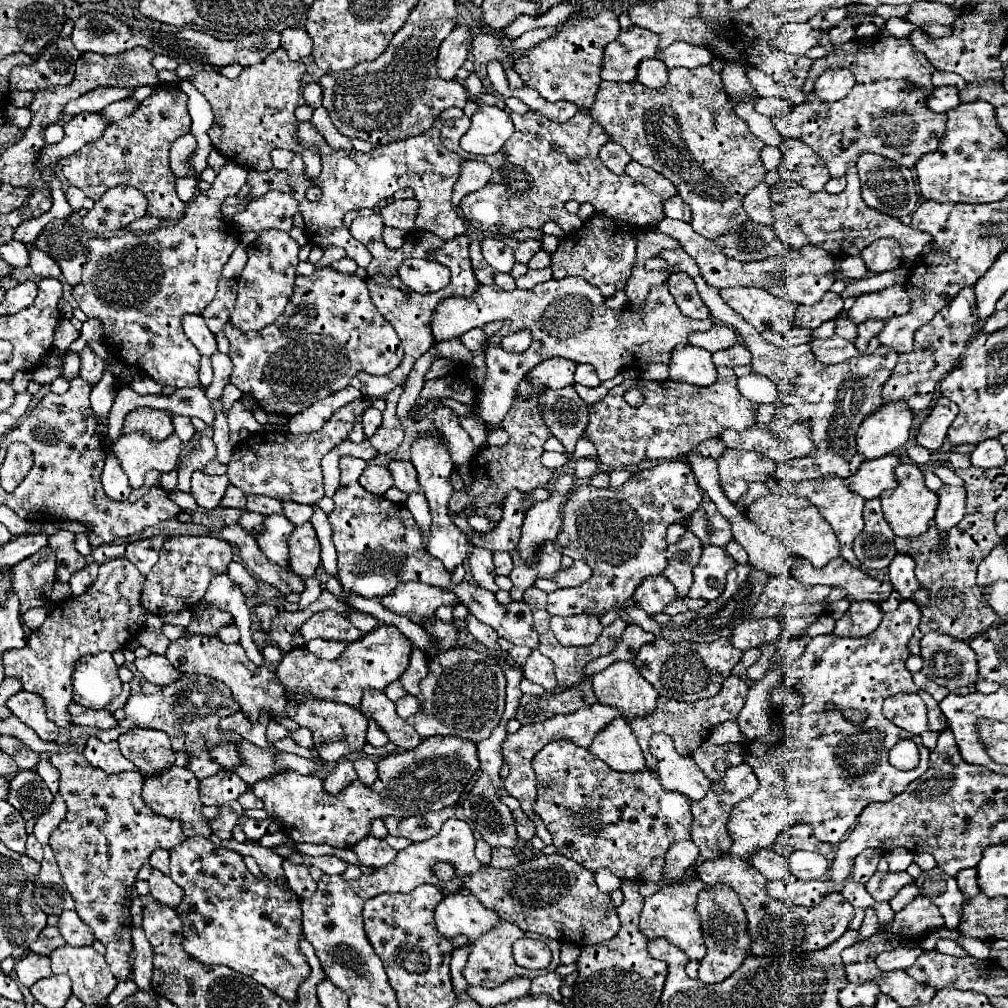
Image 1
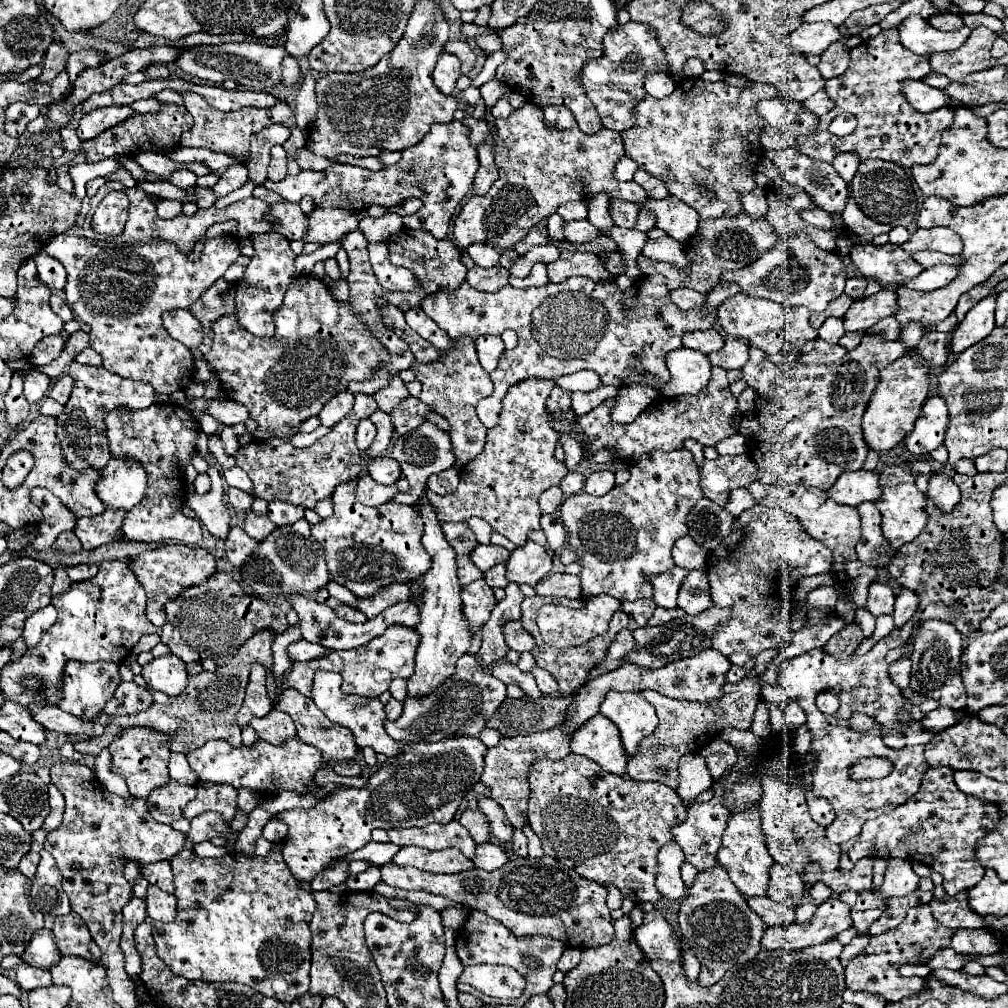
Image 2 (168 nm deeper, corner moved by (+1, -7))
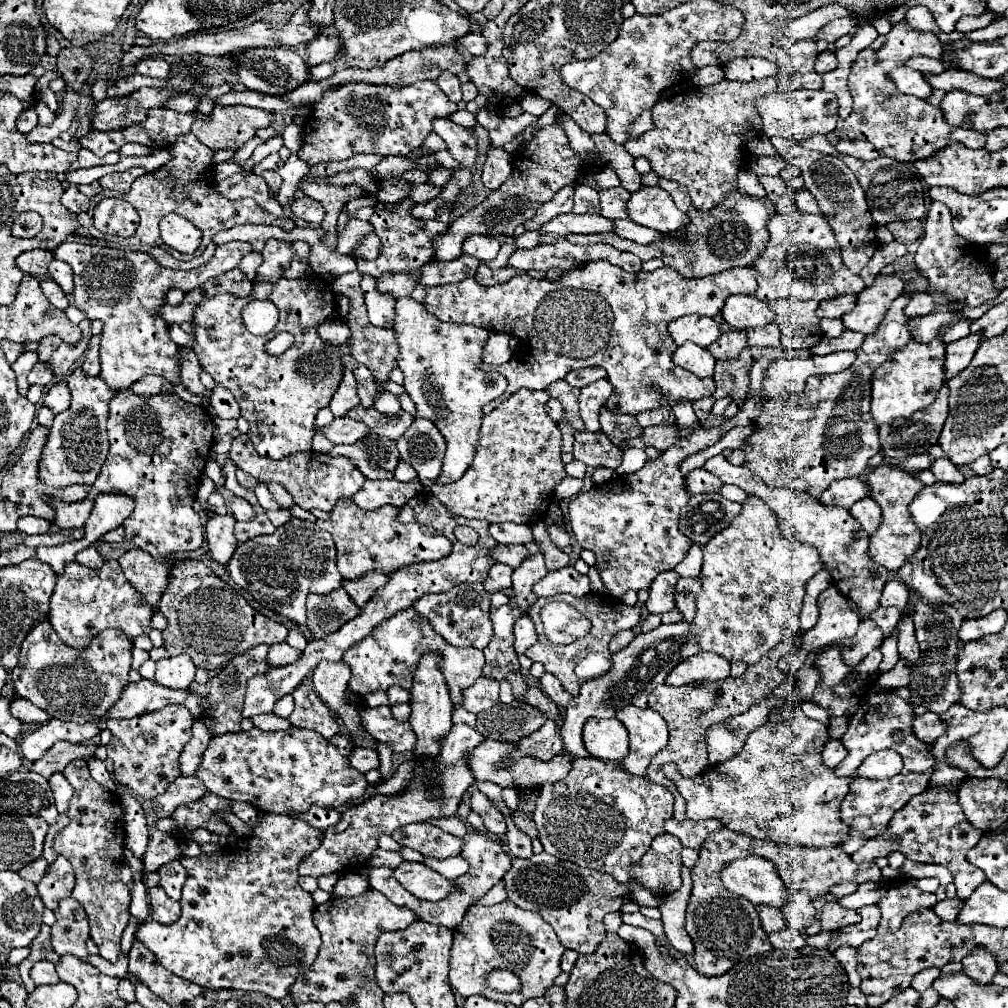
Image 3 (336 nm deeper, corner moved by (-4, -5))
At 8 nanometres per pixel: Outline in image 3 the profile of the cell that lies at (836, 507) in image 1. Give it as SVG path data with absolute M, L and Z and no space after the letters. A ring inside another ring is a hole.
M724 456L710 458L704 464L704 468L716 474L722 482L736 484L744 492L750 492L762 498L764 504L776 514L784 538L814 546L822 558L824 570L830 572L834 584L838 584L840 592L858 606L862 616L874 612L880 606L882 588L888 582L888 570L870 560L870 556L866 554L868 534L862 530L862 526L858 526L858 522L854 522L854 518L850 518L850 512L846 508L822 506L810 494L800 492L800 490L768 488L756 474L752 474L752 470L748 470L746 466L734 466Z

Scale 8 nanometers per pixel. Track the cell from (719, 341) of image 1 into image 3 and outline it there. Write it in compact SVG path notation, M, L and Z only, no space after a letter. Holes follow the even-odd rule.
M682 316L668 324L668 334L680 346L684 342L694 342L702 348L708 348L718 336L718 324L706 316Z

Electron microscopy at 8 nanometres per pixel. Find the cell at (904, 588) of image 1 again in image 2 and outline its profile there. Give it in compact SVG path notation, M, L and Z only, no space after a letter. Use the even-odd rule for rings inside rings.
M901 588L901 592L895 598L895 614L893 614L895 626L901 626L901 624L905 624L905 620L911 620L915 616L917 608L919 608L917 594L907 588Z

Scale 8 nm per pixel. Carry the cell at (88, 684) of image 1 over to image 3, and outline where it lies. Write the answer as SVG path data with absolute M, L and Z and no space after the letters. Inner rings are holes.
M48 620L30 630L22 642L20 662L10 672L10 680L20 698L34 698L34 704L64 722L86 724L102 718L108 708L118 702L122 690L128 686L128 672L132 664L132 640L122 630L102 630L92 646L68 652L68 646L58 638Z

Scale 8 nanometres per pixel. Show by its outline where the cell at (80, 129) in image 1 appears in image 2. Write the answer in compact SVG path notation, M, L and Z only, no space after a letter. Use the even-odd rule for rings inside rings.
M121 106L97 108L97 110L89 112L89 116L83 116L79 120L79 126L77 126L75 132L81 140L91 140L91 138L99 136L101 132L105 132L107 128L123 122L131 114L135 114L135 112L129 112L129 106L127 108L121 108Z

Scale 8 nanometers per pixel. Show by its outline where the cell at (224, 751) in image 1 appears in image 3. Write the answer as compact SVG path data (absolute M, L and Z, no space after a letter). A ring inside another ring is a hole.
M252 728L248 732L238 734L222 734L214 736L210 746L206 748L202 762L196 770L196 776L204 782L204 786L226 798L236 802L248 802L256 806L260 812L276 812L276 814L302 814L308 812L310 806L322 808L336 808L348 804L350 800L362 798L368 782L362 772L354 770L348 762L350 752L354 750L354 740L344 734L336 734L334 738L322 738L318 732L306 728L288 728L288 738L284 732L262 732Z

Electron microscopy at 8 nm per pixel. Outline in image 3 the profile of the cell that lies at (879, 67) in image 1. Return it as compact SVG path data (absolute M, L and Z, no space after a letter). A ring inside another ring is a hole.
M904 22L896 24L888 34L878 36L874 42L884 42L884 50L878 44L870 44L864 48L858 58L852 62L852 72L848 76L848 88L854 98L854 110L846 120L840 120L836 130L826 138L832 144L840 140L864 140L876 146L882 156L896 158L898 162L914 162L920 158L928 158L950 142L960 142L966 148L984 148L986 134L978 134L976 130L954 128L942 118L942 110L938 106L930 106L928 102L898 94L896 86L886 78L886 72L904 66L912 56L942 56L942 42L932 32L918 32Z

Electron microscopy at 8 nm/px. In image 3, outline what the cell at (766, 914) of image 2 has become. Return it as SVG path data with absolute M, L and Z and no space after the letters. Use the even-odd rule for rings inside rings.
M756 906L756 912L760 916L760 924L762 924L762 930L766 934L772 934L772 932L778 932L784 928L784 912L778 910L778 908L770 908L770 906Z

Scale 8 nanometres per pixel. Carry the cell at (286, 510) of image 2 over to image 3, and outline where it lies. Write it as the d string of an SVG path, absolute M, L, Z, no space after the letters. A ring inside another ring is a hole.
M270 484L270 486L268 486L268 490L270 490L270 494L274 496L274 500L276 500L282 508L292 508L294 500L290 498L290 494L288 494L280 484Z

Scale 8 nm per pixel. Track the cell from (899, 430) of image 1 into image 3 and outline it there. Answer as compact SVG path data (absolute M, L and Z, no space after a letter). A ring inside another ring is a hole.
M940 338L930 342L910 340L906 346L890 354L890 358L872 374L872 416L876 424L892 422L894 418L908 418L916 410L930 406L944 384L944 350L946 344Z

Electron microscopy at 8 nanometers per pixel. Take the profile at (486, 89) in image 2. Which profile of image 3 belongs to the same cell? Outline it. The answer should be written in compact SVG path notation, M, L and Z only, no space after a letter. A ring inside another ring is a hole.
M490 148L482 168L482 182L488 190L500 188L512 174L512 156L502 148Z

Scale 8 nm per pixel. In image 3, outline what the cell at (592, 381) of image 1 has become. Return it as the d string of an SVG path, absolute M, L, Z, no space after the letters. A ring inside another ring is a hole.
M594 366L594 368L578 368L578 370L570 370L570 372L566 374L564 380L566 380L570 386L574 386L574 388L584 388L586 384L596 382L596 380L600 380L600 378L606 378L606 370Z

